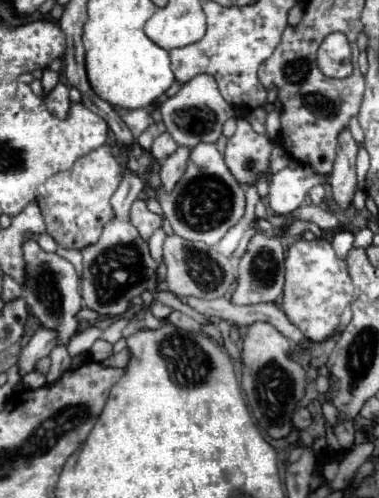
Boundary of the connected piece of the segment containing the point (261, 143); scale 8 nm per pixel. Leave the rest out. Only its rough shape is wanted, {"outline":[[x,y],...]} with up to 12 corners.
{"outline":[[245,119],[227,141],[225,163],[239,183],[267,173],[271,141]]}

